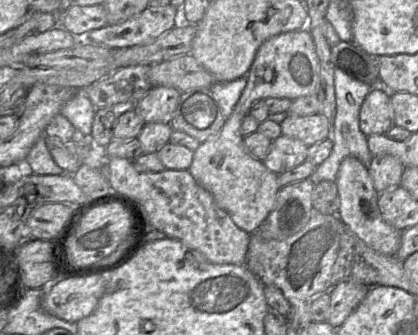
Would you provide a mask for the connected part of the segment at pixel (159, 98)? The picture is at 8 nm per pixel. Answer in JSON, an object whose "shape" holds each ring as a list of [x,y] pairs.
{"shape":[[[153,86],[137,103],[135,112],[146,123],[170,123],[181,92],[173,87]]]}

